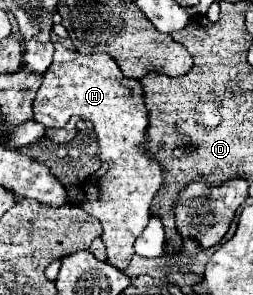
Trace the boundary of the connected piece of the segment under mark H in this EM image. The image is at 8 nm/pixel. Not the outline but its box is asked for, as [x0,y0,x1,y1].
[33,41,163,271]

